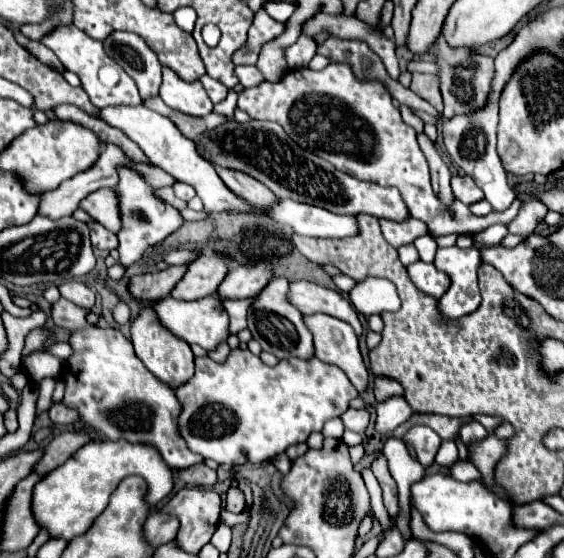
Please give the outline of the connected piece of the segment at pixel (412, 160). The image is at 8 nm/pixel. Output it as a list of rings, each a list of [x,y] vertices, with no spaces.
[[[333,62],[319,72],[309,68],[291,70],[275,84],[261,82],[259,86],[245,88],[239,92],[237,108],[247,112],[253,120],[281,124],[299,146],[319,154],[337,170],[357,180],[395,186],[407,202],[409,214],[423,220],[431,234],[475,234],[493,224],[511,222],[523,206],[523,200],[515,198],[507,210],[499,214],[491,212],[483,218],[471,214],[469,206],[459,200],[447,210],[431,190],[427,158],[423,158],[423,150],[419,150],[415,130],[403,122],[385,86],[373,80],[359,82],[347,64]]]

